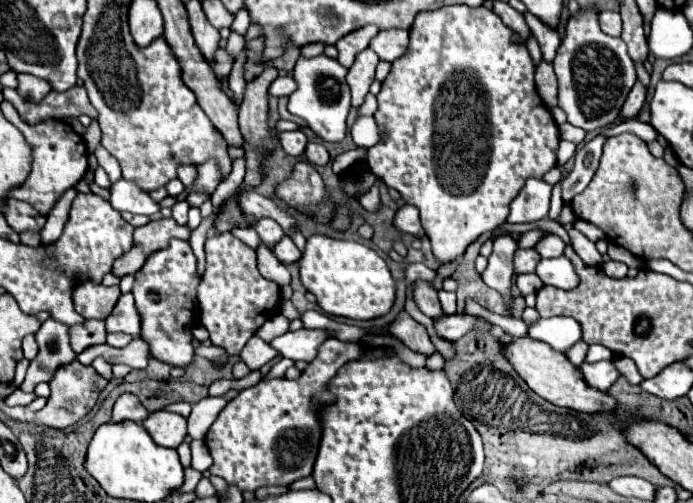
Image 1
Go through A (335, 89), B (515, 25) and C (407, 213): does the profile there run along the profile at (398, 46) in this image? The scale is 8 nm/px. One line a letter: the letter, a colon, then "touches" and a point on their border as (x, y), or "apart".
A: apart
B: apart
C: apart

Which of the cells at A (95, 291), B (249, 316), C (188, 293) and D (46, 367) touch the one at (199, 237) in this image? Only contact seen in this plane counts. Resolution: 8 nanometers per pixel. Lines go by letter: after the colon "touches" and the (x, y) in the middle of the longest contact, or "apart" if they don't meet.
A: apart
B: touches (205, 255)
C: touches (196, 259)
D: apart

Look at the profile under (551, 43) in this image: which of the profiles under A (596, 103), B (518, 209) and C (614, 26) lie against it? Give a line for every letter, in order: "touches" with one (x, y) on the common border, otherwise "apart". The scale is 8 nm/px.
A: touches (557, 50)
B: apart
C: apart

